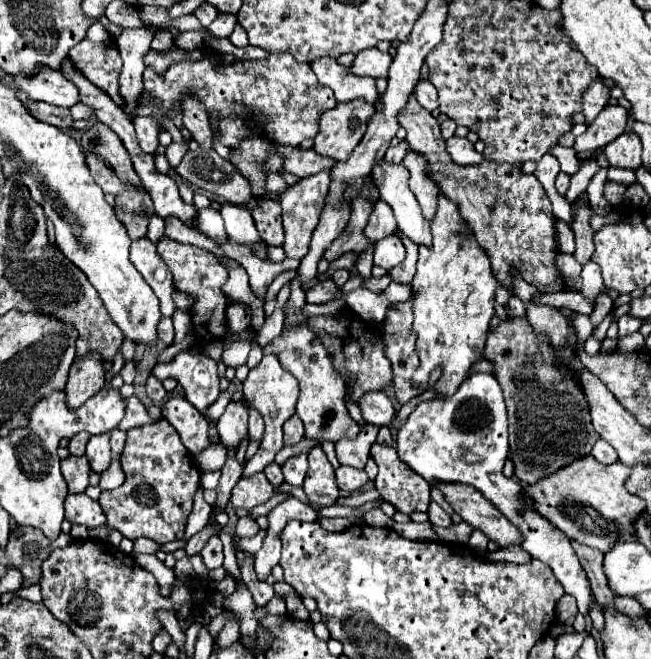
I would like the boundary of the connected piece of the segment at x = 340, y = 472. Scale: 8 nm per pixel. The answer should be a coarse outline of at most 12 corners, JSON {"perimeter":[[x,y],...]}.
{"perimeter":[[351,466],[335,470],[343,492],[357,492],[369,484],[367,472]]}

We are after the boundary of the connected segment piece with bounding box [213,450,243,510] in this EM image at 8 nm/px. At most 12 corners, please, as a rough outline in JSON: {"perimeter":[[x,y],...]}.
{"perimeter":[[227,450],[217,486],[217,504],[225,510],[229,494],[243,474],[235,450]]}

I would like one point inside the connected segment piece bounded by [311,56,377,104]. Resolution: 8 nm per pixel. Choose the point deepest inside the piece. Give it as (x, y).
(347, 86)

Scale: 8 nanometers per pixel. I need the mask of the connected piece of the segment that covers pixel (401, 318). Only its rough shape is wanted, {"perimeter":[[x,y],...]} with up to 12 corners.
{"perimeter":[[411,300],[385,320],[385,356],[401,404],[421,394],[411,386],[419,366],[413,350]]}

